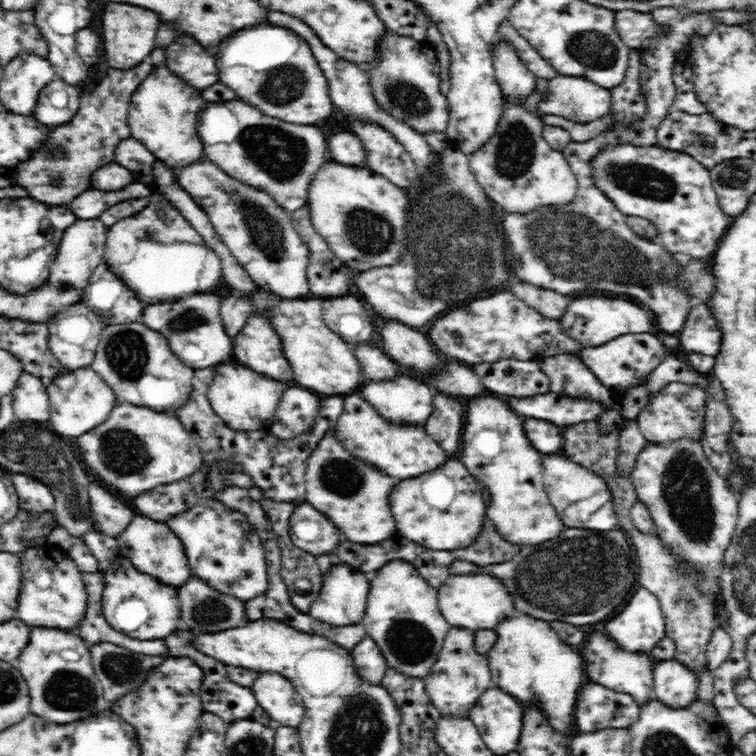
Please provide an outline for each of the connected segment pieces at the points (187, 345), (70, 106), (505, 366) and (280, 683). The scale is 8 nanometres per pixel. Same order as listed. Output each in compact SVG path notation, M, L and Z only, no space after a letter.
M214 291L208 293L192 294L188 298L176 300L176 302L159 302L146 305L143 308L143 314L140 321L148 328L160 332L168 339L168 345L174 354L178 355L186 367L192 369L206 369L233 361L233 340L227 333L223 319L220 318L221 296L215 294Z
M59 78L53 79L40 92L33 116L48 127L62 126L70 122L79 110L81 90Z
M506 359L476 364L474 372L488 390L514 398L528 398L549 391L549 378L537 361Z
M260 673L258 680L252 684L252 690L254 690L257 704L272 720L294 728L303 721L304 702L284 676Z

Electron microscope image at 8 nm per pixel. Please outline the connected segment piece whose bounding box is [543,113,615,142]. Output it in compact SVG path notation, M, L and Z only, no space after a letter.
M609 113L593 122L581 124L580 122L566 120L566 118L562 118L562 116L543 114L543 122L548 122L548 126L556 126L567 130L570 133L570 139L572 142L586 142L586 140L592 140L591 138L606 131L614 120L615 114Z

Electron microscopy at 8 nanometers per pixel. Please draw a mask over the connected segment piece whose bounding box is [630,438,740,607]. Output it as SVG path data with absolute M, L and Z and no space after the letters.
M687 438L669 440L668 443L648 440L637 454L630 475L637 500L648 507L650 517L654 519L654 533L668 548L681 553L684 560L690 560L699 572L703 572L703 591L714 592L719 607L718 572L738 522L740 501L708 461L703 443Z

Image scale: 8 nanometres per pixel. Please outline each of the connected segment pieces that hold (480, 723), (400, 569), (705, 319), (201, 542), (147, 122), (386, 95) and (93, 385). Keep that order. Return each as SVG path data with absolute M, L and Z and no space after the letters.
M496 686L485 690L468 714L486 746L500 755L517 750L523 716L524 705Z
M394 560L382 566L371 580L363 624L367 636L376 641L386 665L414 678L430 674L451 630L439 608L439 592L414 570L412 564Z
M694 302L688 322L680 332L680 344L689 353L715 357L720 350L721 332L707 304Z
M212 498L201 499L194 508L170 516L166 522L184 543L193 577L202 578L215 590L244 602L261 596L269 584L266 551L246 515Z
M165 63L153 67L144 82L136 88L130 102L128 125L136 138L157 160L173 170L202 158L203 145L197 135L198 114L205 108L201 91L186 83Z
M389 31L382 42L382 60L374 68L363 67L370 74L371 89L383 110L391 112L424 136L432 131L447 130L449 103L447 96L440 92L440 63L427 38L415 41Z
M90 367L76 370L76 372L60 372L54 378L43 378L42 384L46 386L48 391L48 399L50 399L50 426L53 430L58 430L60 434L66 436L82 436L86 432L95 429L110 416L111 410L118 403L115 390L102 380L101 376L96 374L94 369Z

